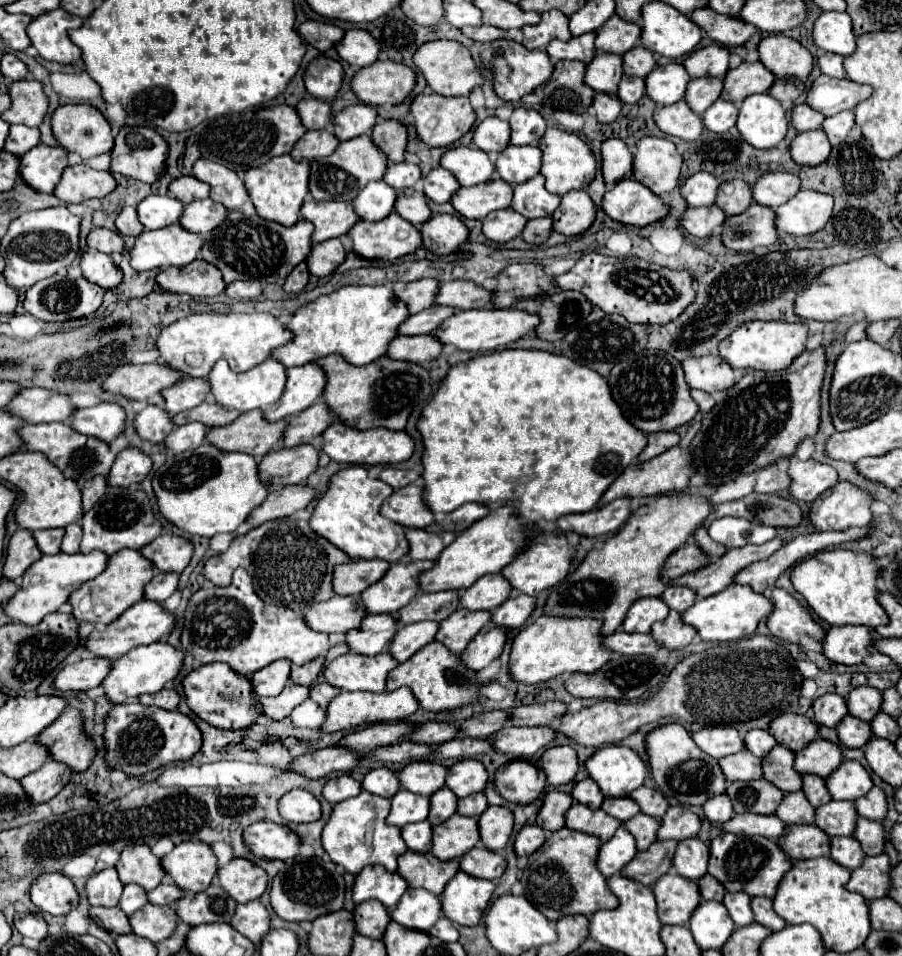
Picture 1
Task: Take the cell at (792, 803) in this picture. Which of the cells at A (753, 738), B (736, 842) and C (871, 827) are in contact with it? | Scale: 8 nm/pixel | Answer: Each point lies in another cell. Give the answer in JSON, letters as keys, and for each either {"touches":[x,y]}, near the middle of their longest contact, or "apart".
{"A":"apart","B":"apart","C":"apart"}

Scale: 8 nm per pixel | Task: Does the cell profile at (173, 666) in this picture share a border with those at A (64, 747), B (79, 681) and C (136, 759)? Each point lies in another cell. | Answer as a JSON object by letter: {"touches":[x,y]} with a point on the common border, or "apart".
{"A":"apart","B":{"touches":[106,672]},"C":{"touches":[126,701]}}

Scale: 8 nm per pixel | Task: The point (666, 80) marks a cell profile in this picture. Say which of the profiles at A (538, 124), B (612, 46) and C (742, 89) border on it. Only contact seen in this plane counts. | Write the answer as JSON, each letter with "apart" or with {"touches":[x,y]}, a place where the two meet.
{"A":"apart","B":"apart","C":"apart"}

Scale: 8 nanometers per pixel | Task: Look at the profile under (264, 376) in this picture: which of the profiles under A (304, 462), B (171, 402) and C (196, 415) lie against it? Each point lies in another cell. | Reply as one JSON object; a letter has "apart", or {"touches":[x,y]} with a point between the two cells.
{"A":"apart","B":{"touches":[209,387]},"C":{"touches":[224,407]}}

